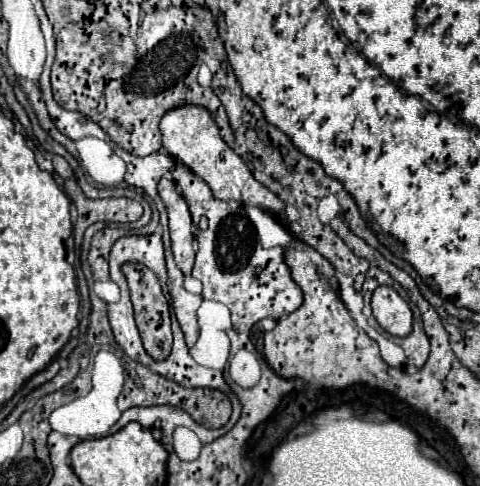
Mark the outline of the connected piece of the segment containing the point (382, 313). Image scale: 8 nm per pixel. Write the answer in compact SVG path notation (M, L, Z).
M379 286L373 292L371 308L375 320L385 332L393 336L407 336L411 332L411 308L391 286Z

